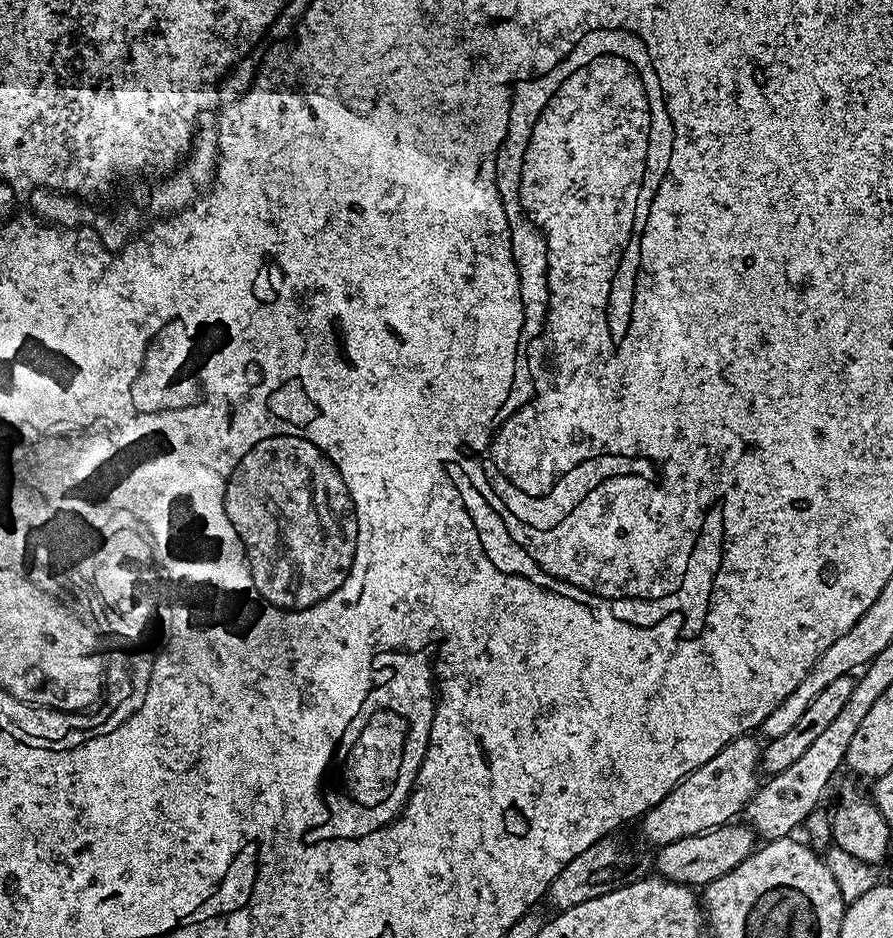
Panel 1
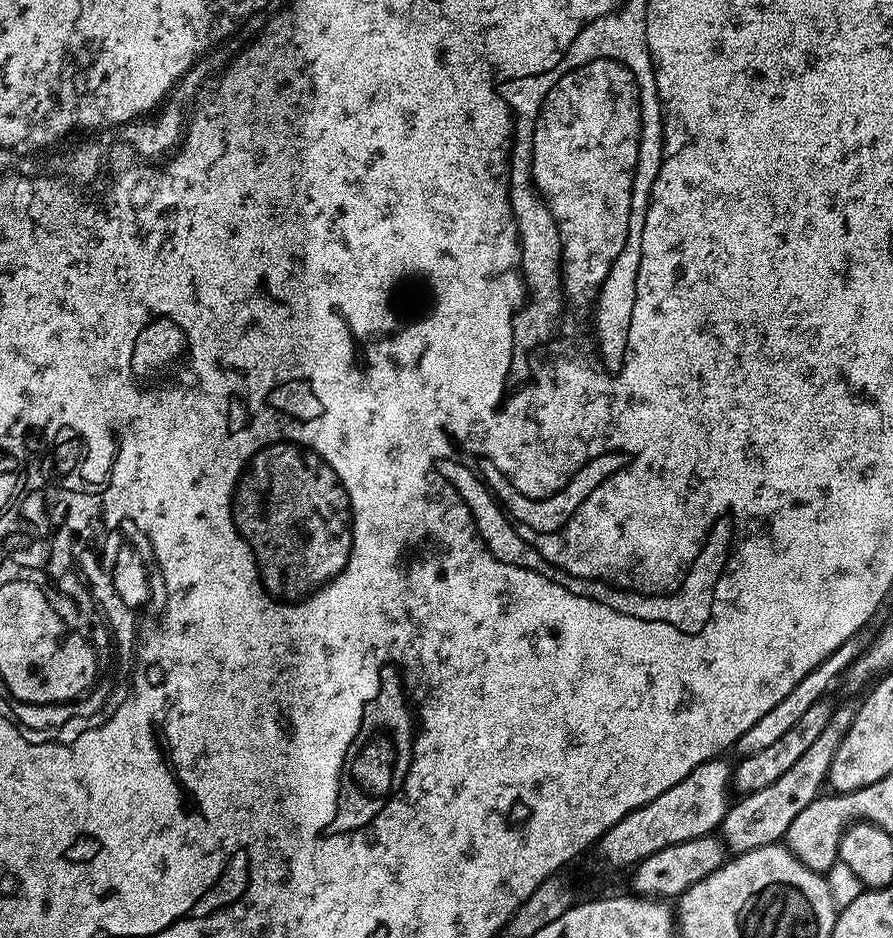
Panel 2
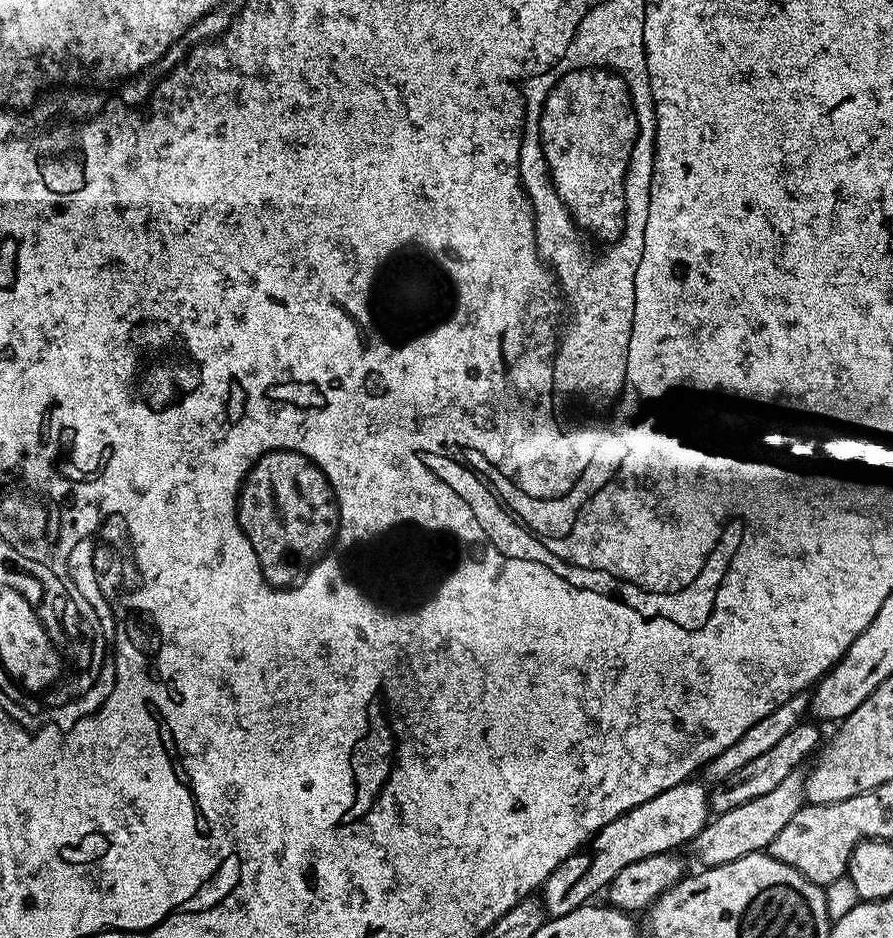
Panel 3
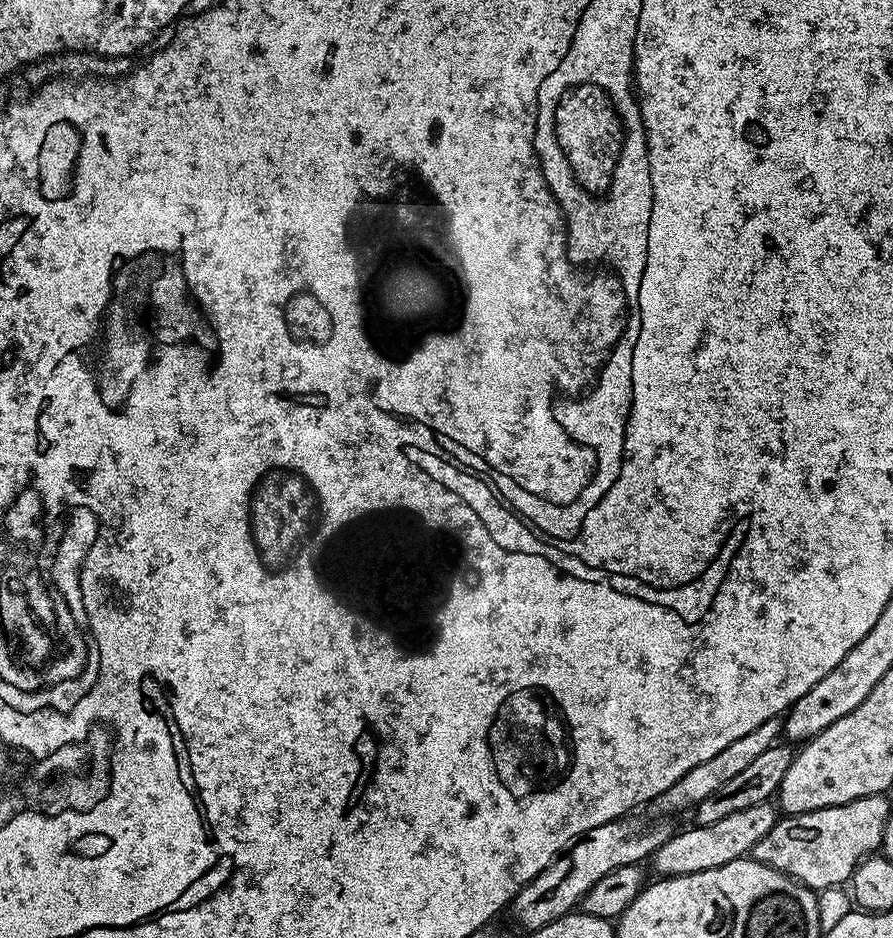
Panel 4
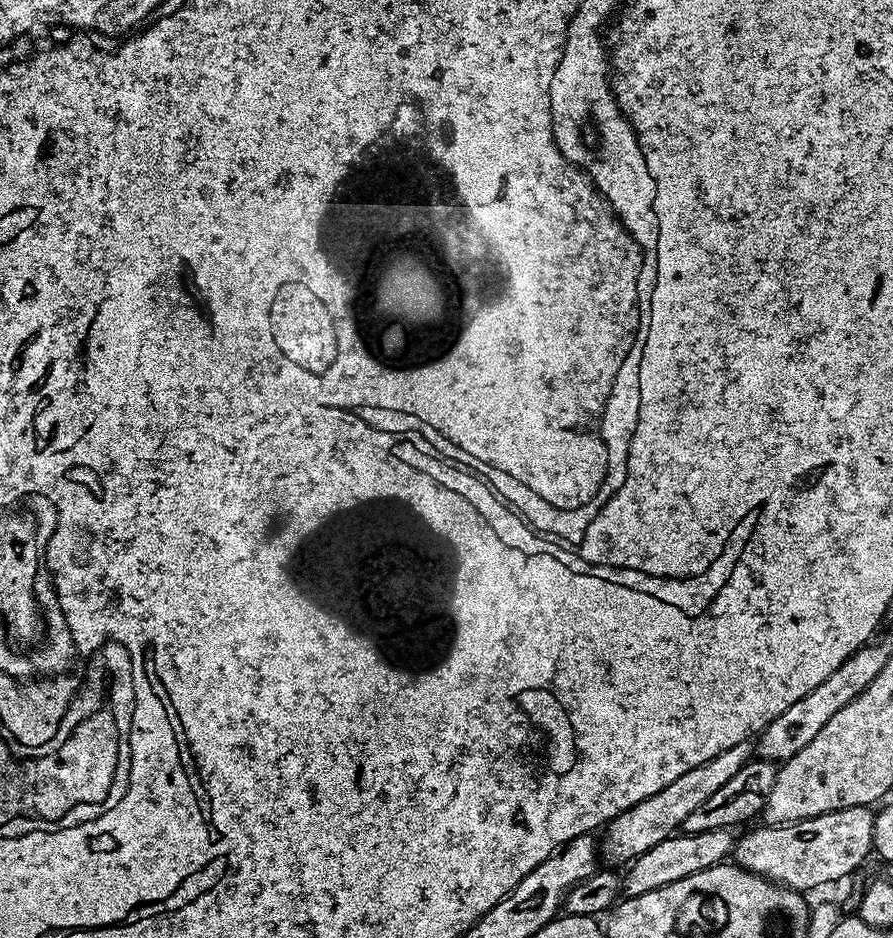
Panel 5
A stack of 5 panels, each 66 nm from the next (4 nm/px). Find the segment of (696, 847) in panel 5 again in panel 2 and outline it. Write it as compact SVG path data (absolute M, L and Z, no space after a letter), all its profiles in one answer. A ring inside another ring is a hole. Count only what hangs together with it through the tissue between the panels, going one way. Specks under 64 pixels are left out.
M848 698L845 704L837 703L832 709L830 722L826 722L822 729L822 734L804 751L802 758L798 758L798 762L794 762L794 766L790 766L790 770L786 770L786 774L778 778L778 782L770 782L766 790L741 795L740 801L737 804L735 801L729 807L718 832L733 853L749 852L767 844L783 841L785 834L790 830L790 822L794 822L799 812L806 810L806 806L810 806L810 802L814 802L817 796L821 795L823 788L820 787L825 787L830 762L834 762L834 754L838 754L838 746L842 746L842 738L846 738L854 722L857 707L857 701L852 698Z

